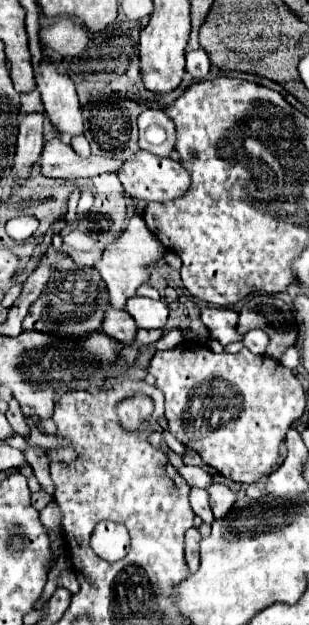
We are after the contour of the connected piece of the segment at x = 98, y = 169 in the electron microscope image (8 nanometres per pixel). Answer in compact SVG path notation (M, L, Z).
M53 137L51 141L43 143L43 151L39 157L41 173L45 177L53 179L65 179L65 181L79 181L85 177L93 177L107 171L117 171L125 159L115 157L79 157L71 145L65 145L59 137Z

